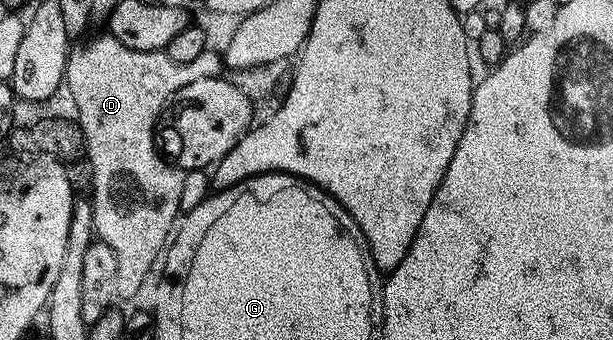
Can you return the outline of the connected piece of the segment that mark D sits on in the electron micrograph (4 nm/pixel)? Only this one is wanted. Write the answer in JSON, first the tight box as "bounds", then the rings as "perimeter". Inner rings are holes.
{"bounds":[64,35,225,301],"perimeter":[[[106,35],[106,37],[80,50],[79,53],[77,50],[77,53],[71,54],[70,56],[64,85],[67,90],[70,88],[70,93],[74,96],[74,105],[78,108],[76,121],[83,131],[85,148],[88,150],[88,156],[90,155],[90,165],[94,168],[94,197],[92,196],[92,204],[94,207],[94,232],[97,240],[103,241],[108,247],[112,247],[112,251],[116,255],[116,291],[121,300],[130,301],[133,297],[141,295],[142,288],[145,287],[146,280],[149,279],[150,272],[154,269],[154,264],[156,264],[157,261],[159,264],[159,262],[163,260],[164,254],[171,244],[172,234],[176,229],[176,222],[183,212],[182,192],[186,189],[186,181],[182,177],[185,176],[183,170],[175,167],[169,160],[164,159],[163,154],[160,152],[159,142],[156,140],[156,126],[159,124],[160,118],[165,114],[168,102],[176,97],[184,87],[190,86],[192,83],[199,82],[202,79],[220,79],[225,74],[225,71],[225,60],[216,53],[206,51],[202,54],[202,57],[196,59],[195,62],[188,62],[186,65],[175,63],[167,52],[164,52],[163,50],[158,50],[156,52],[137,52],[135,49],[124,47],[124,45],[114,38],[113,35]]]}

